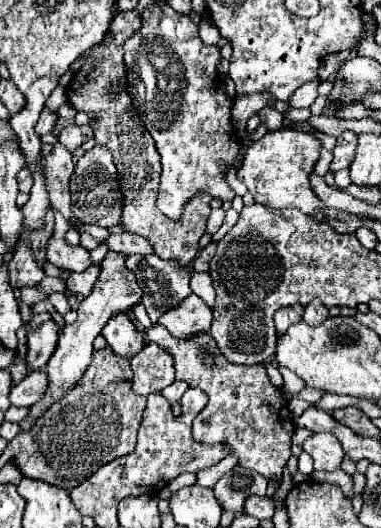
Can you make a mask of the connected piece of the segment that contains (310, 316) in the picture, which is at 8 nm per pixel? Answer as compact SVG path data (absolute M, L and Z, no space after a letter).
M319 298L311 300L307 306L305 306L305 314L303 314L303 320L307 324L319 324L321 320L325 320L329 316L327 308L323 306L323 302Z

